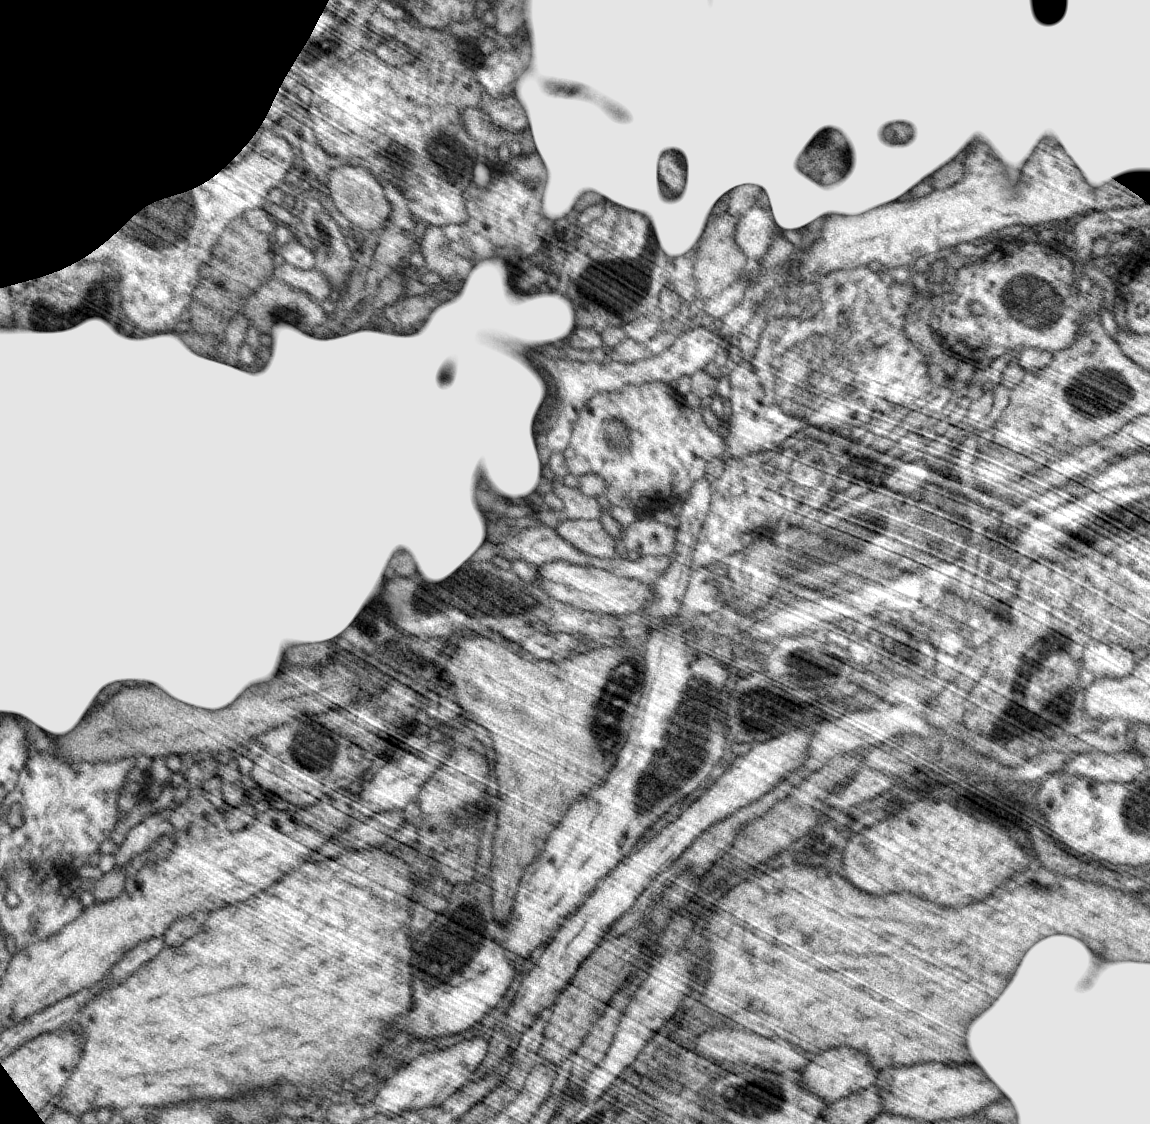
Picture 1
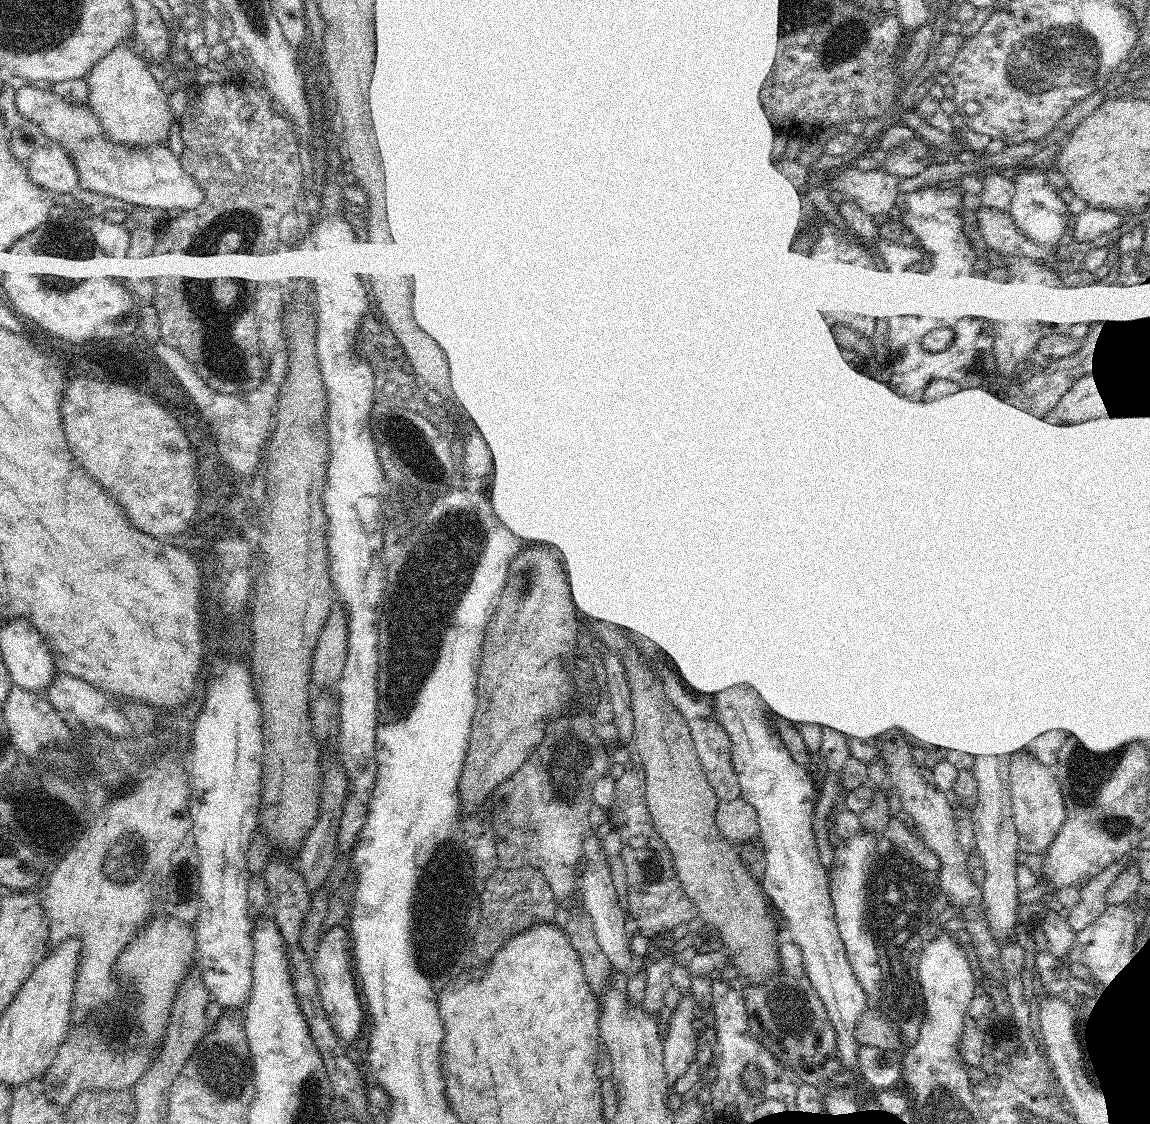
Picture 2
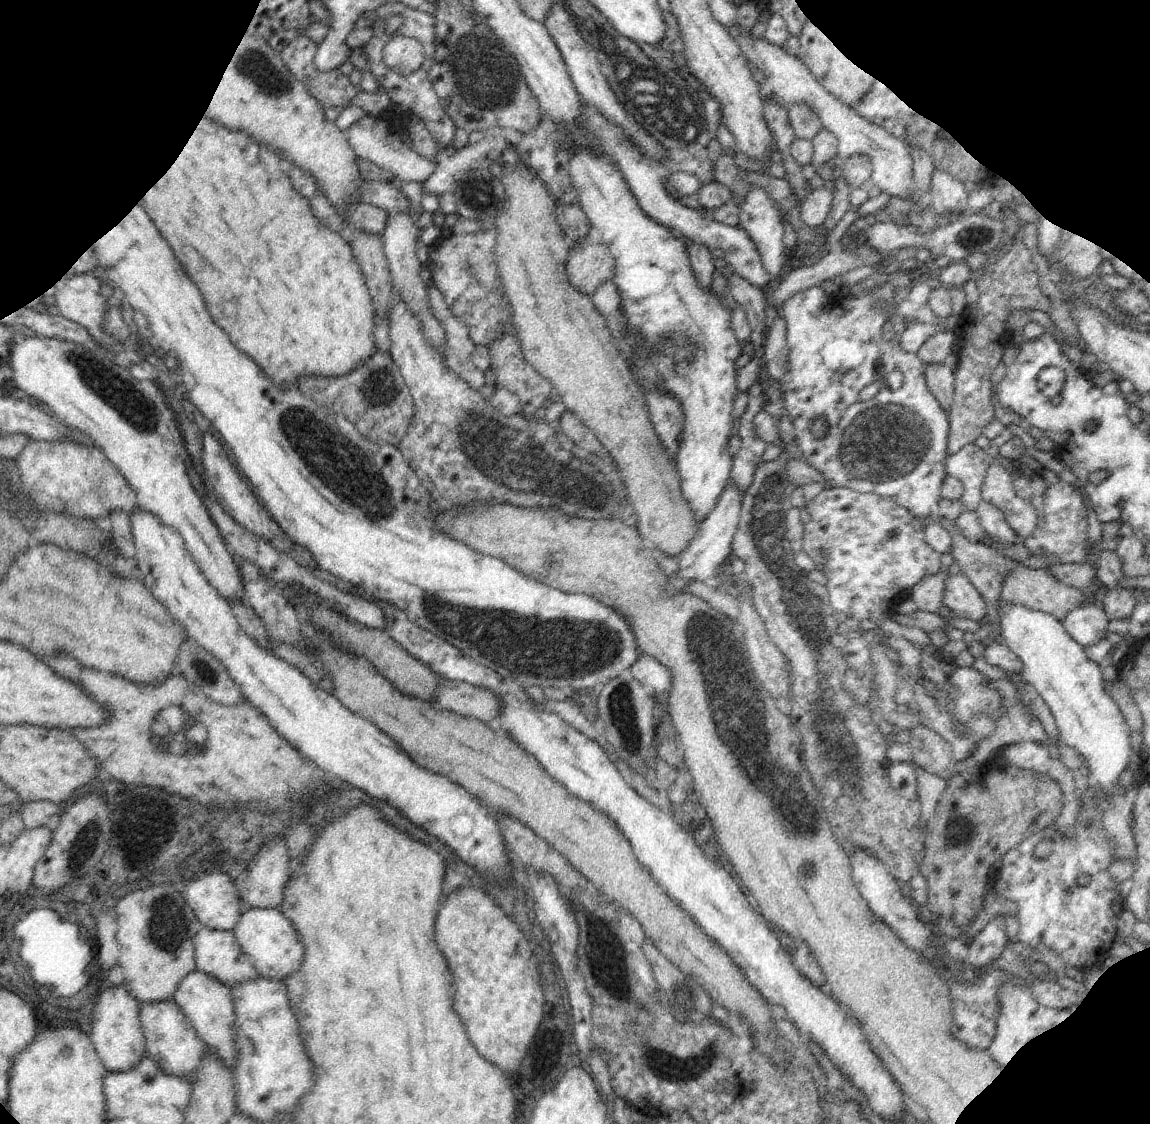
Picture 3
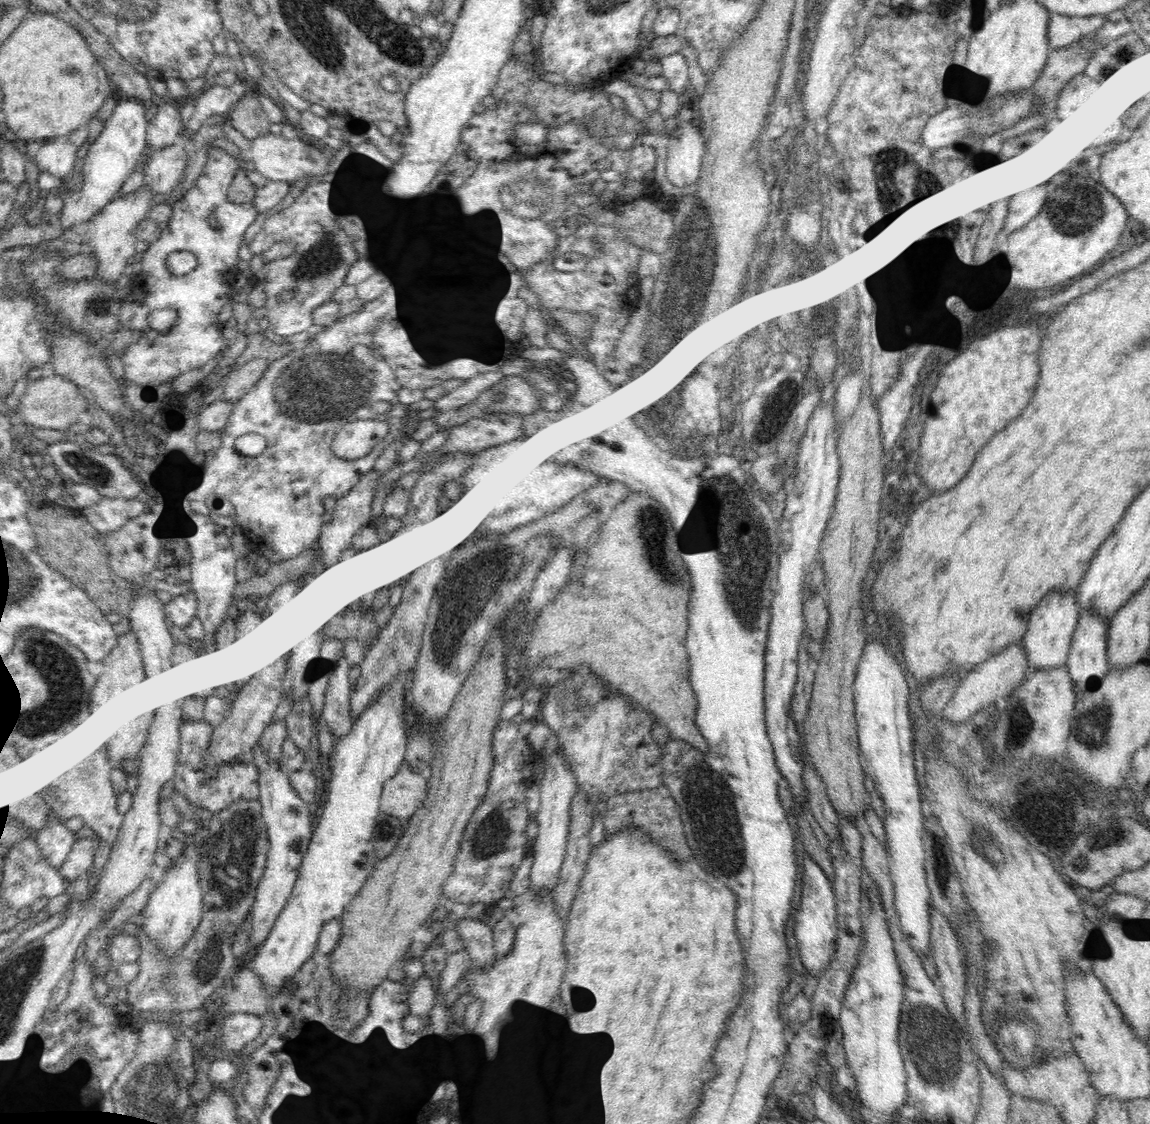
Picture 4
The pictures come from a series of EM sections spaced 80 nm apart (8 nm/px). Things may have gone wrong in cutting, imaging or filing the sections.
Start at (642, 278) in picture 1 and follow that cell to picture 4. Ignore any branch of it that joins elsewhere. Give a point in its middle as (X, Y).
(323, 256)

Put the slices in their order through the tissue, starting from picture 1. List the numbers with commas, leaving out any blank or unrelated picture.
1, 4, 2, 3

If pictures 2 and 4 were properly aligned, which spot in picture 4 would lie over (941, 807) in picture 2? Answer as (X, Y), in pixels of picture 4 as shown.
(212, 745)

